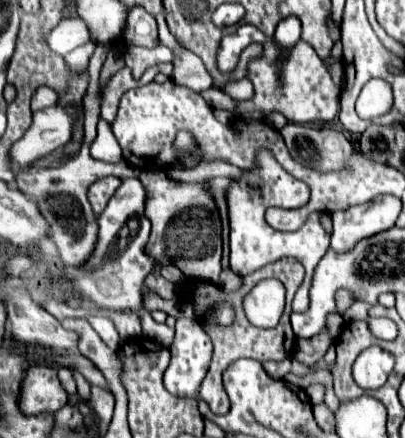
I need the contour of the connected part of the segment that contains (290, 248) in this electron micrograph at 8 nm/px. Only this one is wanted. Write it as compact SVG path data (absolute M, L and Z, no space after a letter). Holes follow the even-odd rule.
M259 149L257 163L253 169L245 169L237 179L231 179L231 187L227 189L227 209L229 209L229 241L231 241L231 271L237 275L249 275L261 269L267 263L273 263L281 257L295 257L305 267L305 281L297 289L293 299L293 311L303 313L309 307L309 287L311 275L319 259L329 249L329 235L321 227L321 213L313 213L307 219L307 225L297 229L295 233L283 233L265 221L265 211L269 207L303 207L309 201L309 187L283 171L279 163L273 159L271 151ZM239 249L239 251L237 251Z

